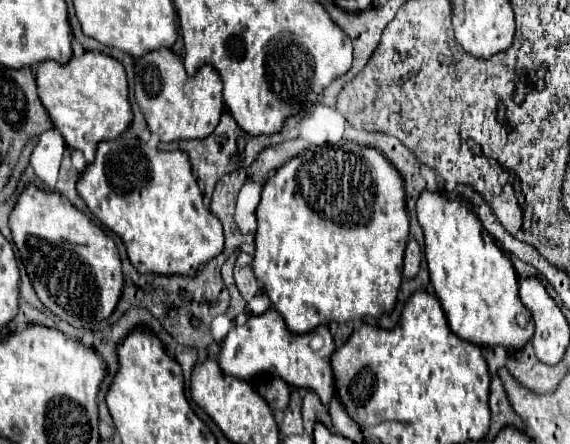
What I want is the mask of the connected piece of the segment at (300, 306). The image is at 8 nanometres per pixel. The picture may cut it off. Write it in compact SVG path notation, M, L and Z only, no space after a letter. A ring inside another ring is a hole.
M340 142L340 144L316 146L316 148L308 148L300 152L290 162L280 166L276 170L276 176L266 180L262 188L260 204L256 208L256 218L258 218L258 230L254 236L256 254L254 254L252 270L256 278L262 282L264 292L270 296L274 308L284 316L290 332L306 334L318 326L320 318L324 322L344 324L344 322L362 320L366 317L378 318L384 312L392 312L398 298L400 284L402 284L402 258L404 258L404 248L406 248L410 232L408 232L408 214L406 214L406 204L404 204L404 180L400 180L400 172L396 172L396 168L392 168L392 162L388 162L380 152L376 152L376 148L360 148L356 152L356 144ZM300 186L306 186L306 200L300 194Z

